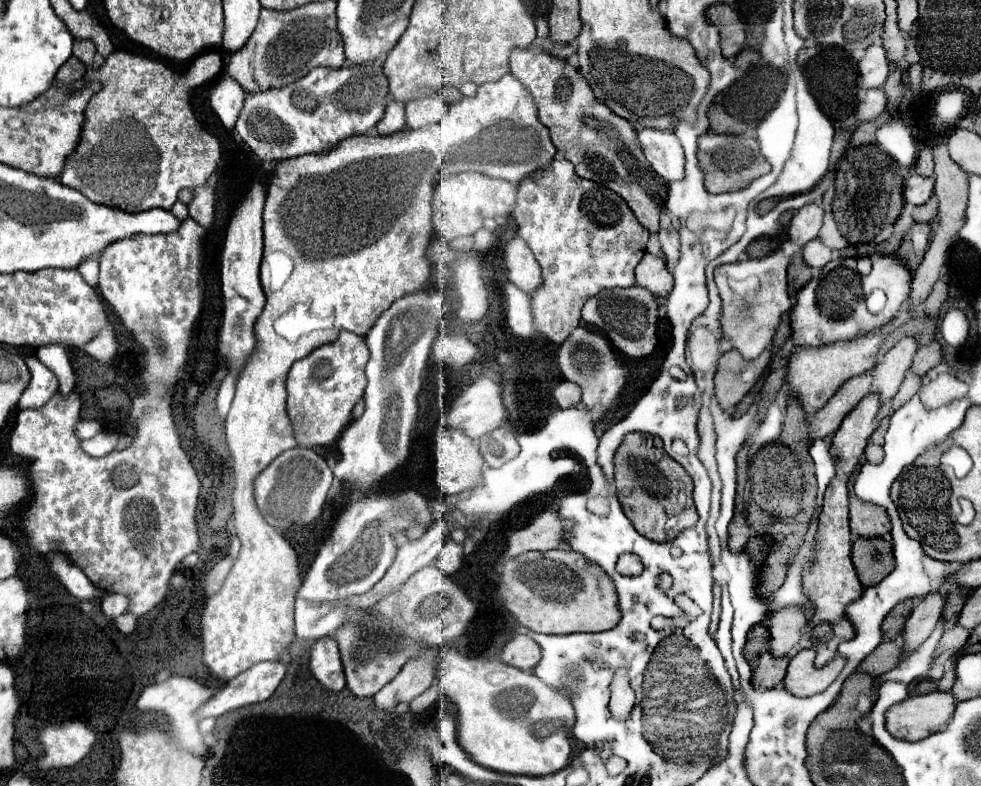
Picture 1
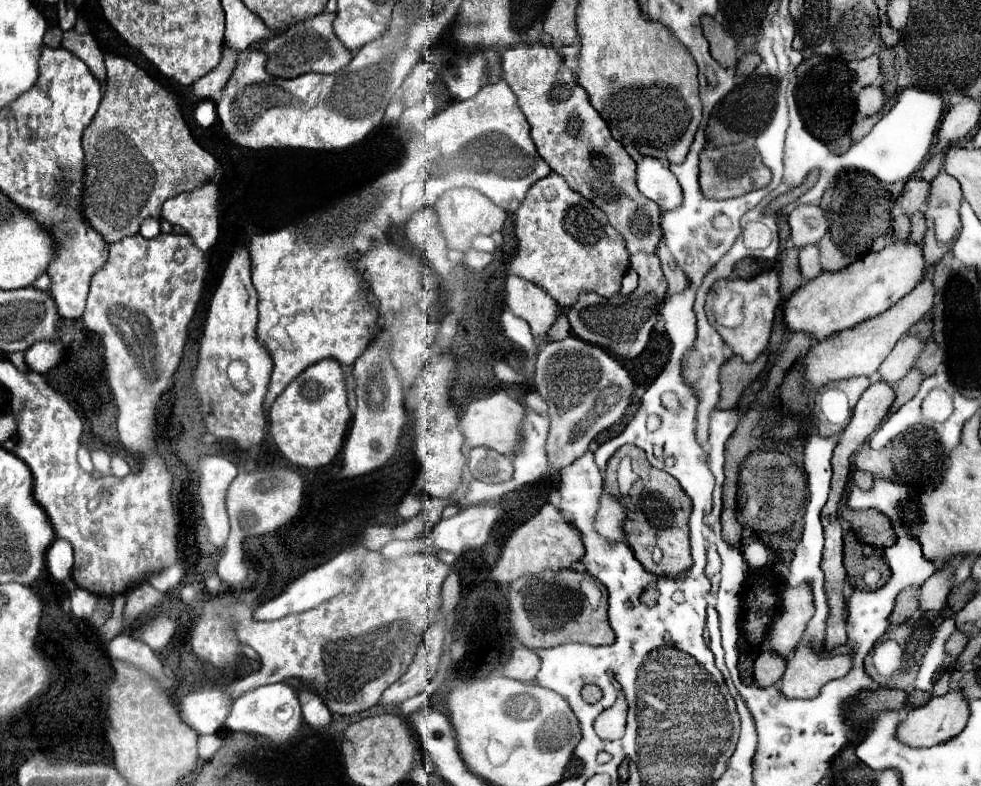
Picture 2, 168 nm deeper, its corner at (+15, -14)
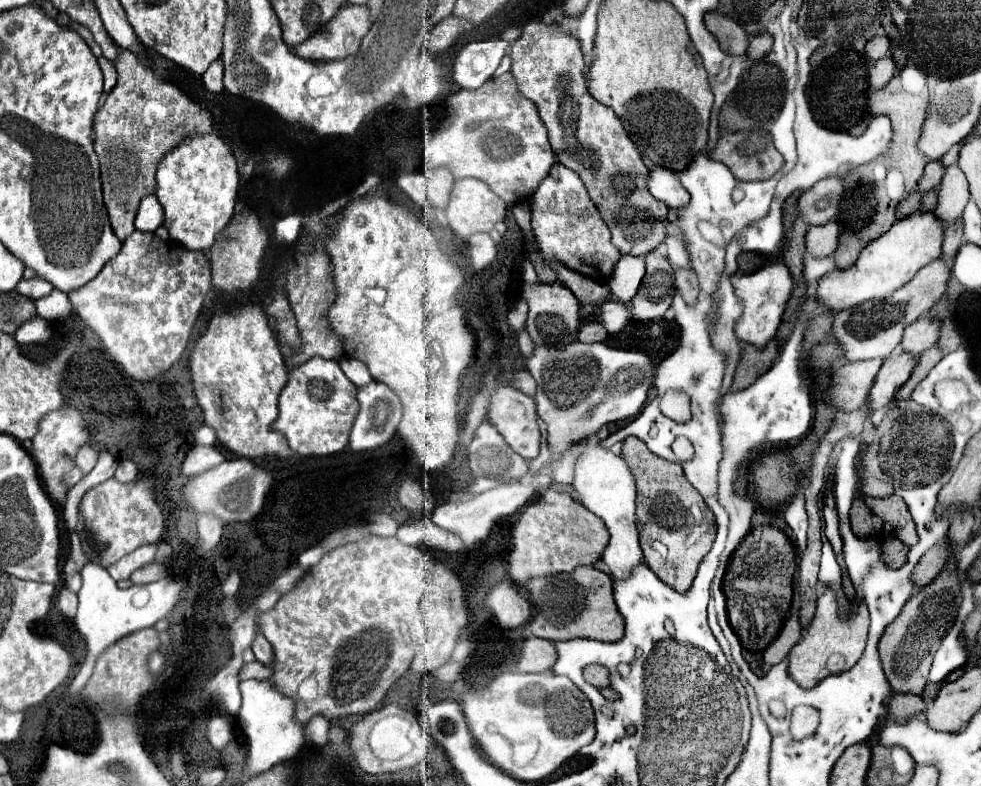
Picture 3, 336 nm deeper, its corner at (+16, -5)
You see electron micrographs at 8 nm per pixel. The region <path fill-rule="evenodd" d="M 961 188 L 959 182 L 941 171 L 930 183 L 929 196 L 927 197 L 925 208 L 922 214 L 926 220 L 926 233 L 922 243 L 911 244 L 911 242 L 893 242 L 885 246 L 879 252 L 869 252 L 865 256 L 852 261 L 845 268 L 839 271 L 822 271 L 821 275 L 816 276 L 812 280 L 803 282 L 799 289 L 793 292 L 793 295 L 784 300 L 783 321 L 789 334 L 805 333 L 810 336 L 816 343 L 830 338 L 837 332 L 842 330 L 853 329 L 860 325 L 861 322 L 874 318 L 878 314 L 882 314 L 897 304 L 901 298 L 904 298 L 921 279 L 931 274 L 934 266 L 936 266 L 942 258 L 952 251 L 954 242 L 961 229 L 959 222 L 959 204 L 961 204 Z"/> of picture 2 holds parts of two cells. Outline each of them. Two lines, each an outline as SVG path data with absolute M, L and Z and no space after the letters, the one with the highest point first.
M941 171L930 183L929 196L922 214L926 220L926 233L921 245L922 257L926 266L925 274L929 275L942 258L952 251L954 242L961 229L959 222L959 204L961 204L961 188L959 182Z
M891 241L879 252L869 252L839 271L822 271L784 300L783 321L787 332L808 334L818 343L837 332L853 329L897 304L926 278L925 270L920 243Z

